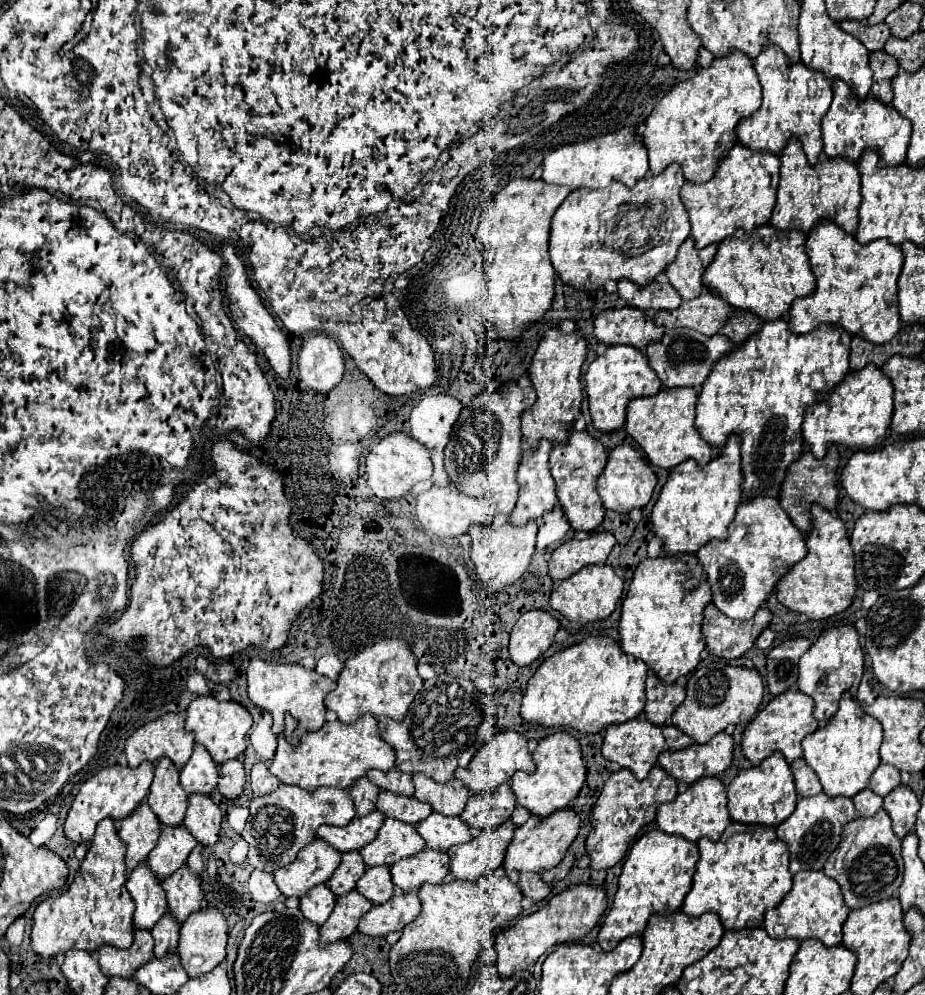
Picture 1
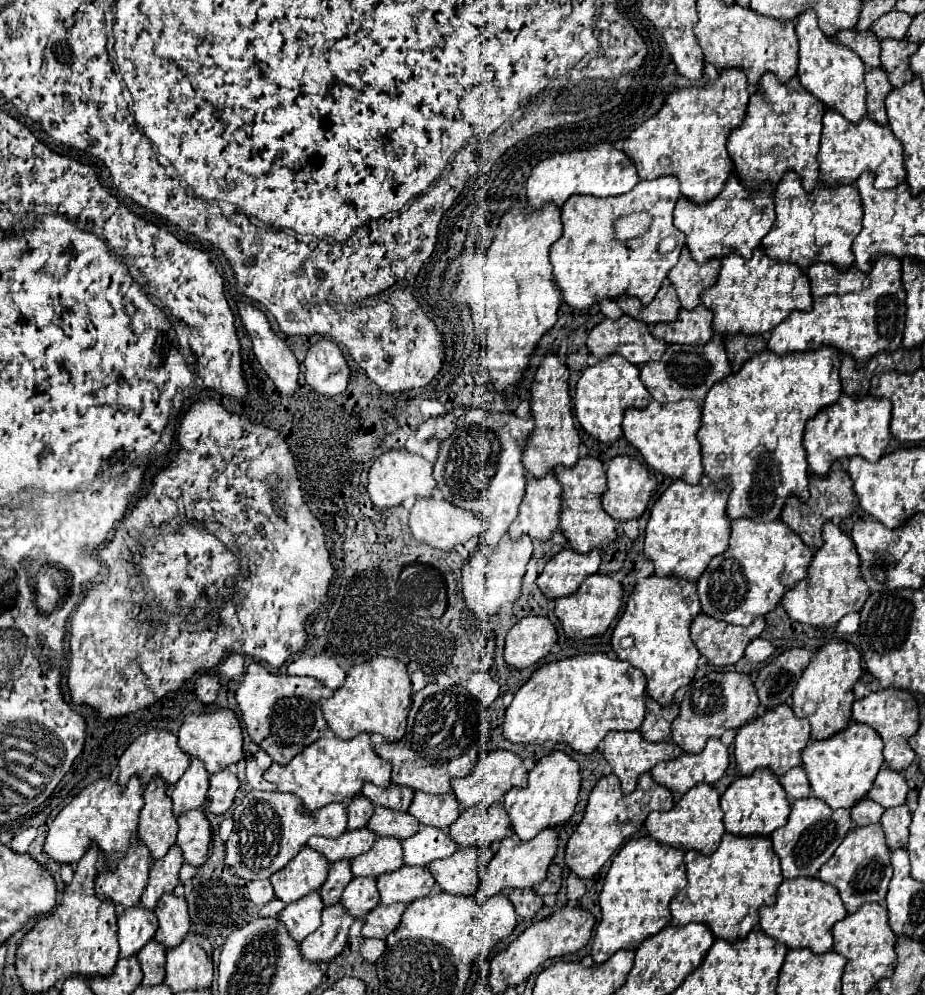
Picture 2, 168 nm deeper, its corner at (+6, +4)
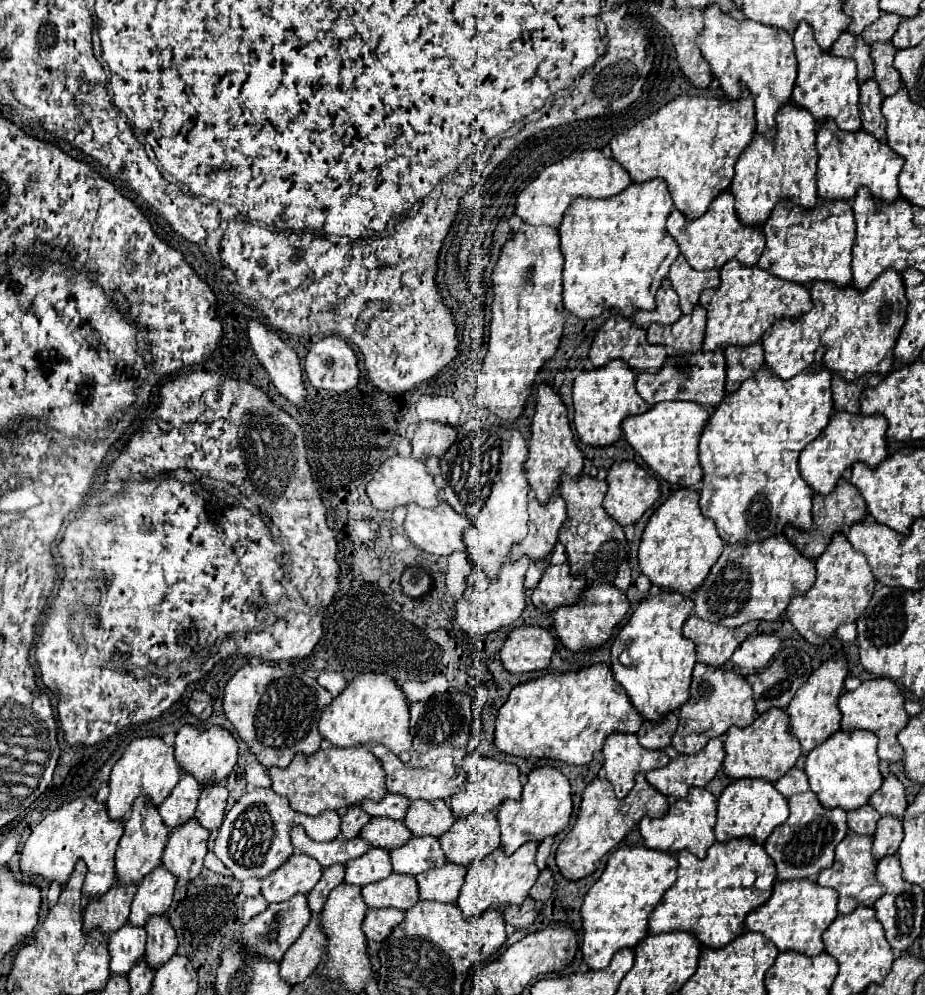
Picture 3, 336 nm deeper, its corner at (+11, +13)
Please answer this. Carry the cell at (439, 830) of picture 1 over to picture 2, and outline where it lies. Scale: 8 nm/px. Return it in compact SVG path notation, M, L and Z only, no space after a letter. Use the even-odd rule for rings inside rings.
M421 827L417 835L403 841L403 863L409 867L429 867L431 861L447 859L457 851L457 845L449 841L447 831L443 829L425 829Z

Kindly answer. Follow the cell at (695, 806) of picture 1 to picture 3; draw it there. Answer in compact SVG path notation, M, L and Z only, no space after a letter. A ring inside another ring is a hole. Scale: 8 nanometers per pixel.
M690 788L686 800L676 800L672 808L662 818L642 818L640 834L644 838L644 846L654 850L680 852L690 850L694 856L704 858L706 850L716 842L714 836L716 822L716 798L706 788Z

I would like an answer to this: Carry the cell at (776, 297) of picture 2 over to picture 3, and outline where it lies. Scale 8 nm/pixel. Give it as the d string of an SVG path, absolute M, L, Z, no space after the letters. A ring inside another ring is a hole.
M728 260L720 268L722 284L714 290L708 310L708 326L704 338L704 350L724 348L728 344L748 346L760 340L760 336L780 318L794 318L812 308L810 292L802 284L792 284L772 276L758 266L742 266L738 260Z

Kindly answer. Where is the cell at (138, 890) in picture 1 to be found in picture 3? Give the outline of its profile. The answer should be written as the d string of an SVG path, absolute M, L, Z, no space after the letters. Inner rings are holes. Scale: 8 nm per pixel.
M126 922L116 932L108 934L108 952L110 952L110 970L114 974L128 974L138 958L144 956L146 930Z

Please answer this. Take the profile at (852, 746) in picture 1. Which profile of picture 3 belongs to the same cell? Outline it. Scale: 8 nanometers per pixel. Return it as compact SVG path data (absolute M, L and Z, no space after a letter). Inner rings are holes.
M834 732L834 736L830 736L824 744L818 744L816 750L806 754L804 772L822 806L838 806L846 812L854 810L866 804L870 796L882 786L882 774L878 770L876 756L876 736L872 736L872 732Z

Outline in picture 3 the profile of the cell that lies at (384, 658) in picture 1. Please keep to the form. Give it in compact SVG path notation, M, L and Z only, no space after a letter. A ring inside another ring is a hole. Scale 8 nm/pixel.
M362 672L360 676L352 678L344 692L322 710L318 728L324 738L328 738L334 746L346 748L356 744L372 744L380 742L388 746L402 762L410 760L410 746L412 738L408 734L408 698L396 680L382 672Z

